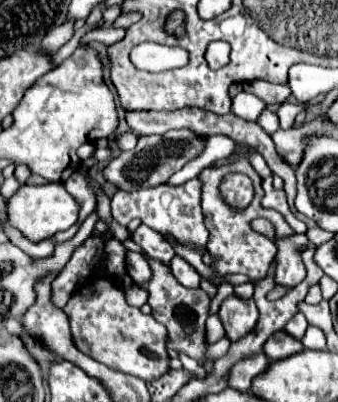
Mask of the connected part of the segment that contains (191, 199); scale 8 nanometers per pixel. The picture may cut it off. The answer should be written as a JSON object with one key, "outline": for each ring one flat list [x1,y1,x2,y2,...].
{"outline":[[197,177,189,179,183,185,163,183,157,187,137,189,137,191,119,189,111,199,111,217,123,227,127,227,129,221,133,221,133,219,141,219,151,229,173,235,179,243,193,243,193,245,205,247,209,233,203,225,203,211,199,205,199,197,201,197,201,179,197,179]]}

